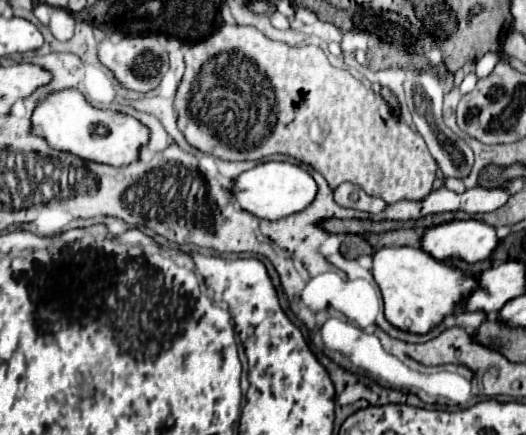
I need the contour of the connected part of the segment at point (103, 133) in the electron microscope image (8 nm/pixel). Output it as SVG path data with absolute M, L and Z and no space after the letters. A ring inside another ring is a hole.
M64 88L38 100L30 118L30 130L38 130L56 152L70 152L82 160L110 166L126 166L134 162L140 146L148 140L148 128L136 118L114 110L98 110L74 88Z

